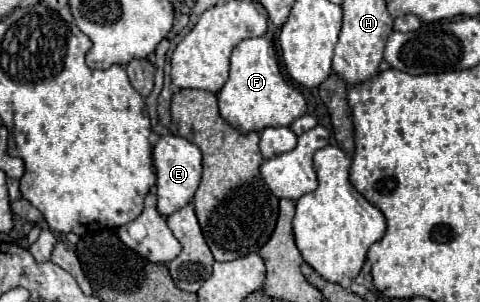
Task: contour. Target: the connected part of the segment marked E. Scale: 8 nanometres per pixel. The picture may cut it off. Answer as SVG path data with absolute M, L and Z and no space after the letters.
M163 135L153 145L153 167L157 173L157 211L163 217L169 217L193 199L201 183L201 151L197 145L179 135Z

